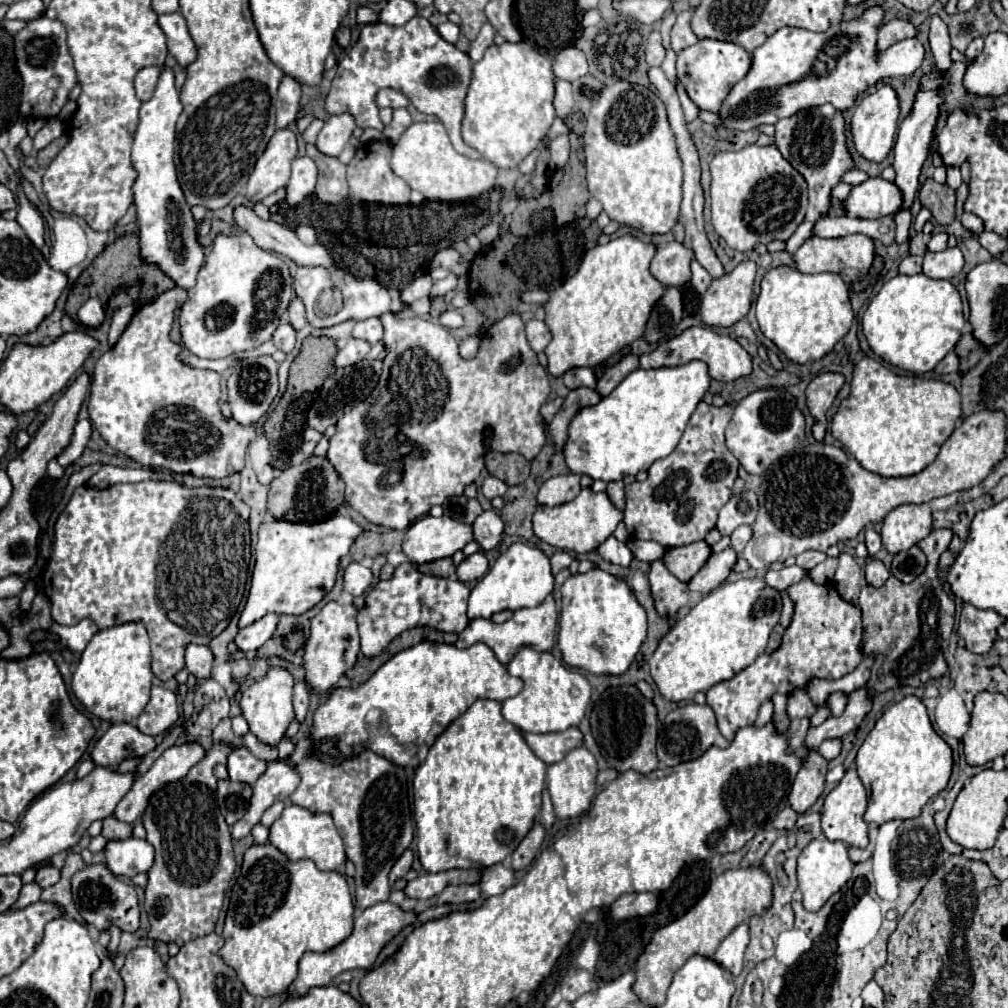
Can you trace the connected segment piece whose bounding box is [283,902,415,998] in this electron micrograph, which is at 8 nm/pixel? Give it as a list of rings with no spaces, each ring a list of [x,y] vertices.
[[[379,902],[375,906],[369,906],[367,910],[363,910],[359,914],[359,918],[355,918],[355,928],[353,928],[353,932],[347,940],[343,940],[341,944],[333,946],[327,952],[305,952],[303,954],[303,958],[299,960],[299,974],[291,982],[291,986],[283,992],[283,996],[287,996],[287,998],[289,996],[305,996],[315,986],[331,984],[331,980],[345,970],[355,970],[355,968],[369,970],[373,966],[373,962],[377,960],[377,954],[381,952],[381,948],[403,926],[411,924],[411,922],[415,922],[415,914],[413,912],[403,912],[399,906],[395,906],[391,902]]]

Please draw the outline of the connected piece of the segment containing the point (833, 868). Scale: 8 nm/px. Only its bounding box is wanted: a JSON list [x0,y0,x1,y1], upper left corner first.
[797,836,853,912]

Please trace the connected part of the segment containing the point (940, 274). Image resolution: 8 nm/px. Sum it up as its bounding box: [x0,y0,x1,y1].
[923,248,963,280]

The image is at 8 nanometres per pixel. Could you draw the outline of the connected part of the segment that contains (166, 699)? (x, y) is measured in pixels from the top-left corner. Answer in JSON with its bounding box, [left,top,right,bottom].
[135,686,179,736]

